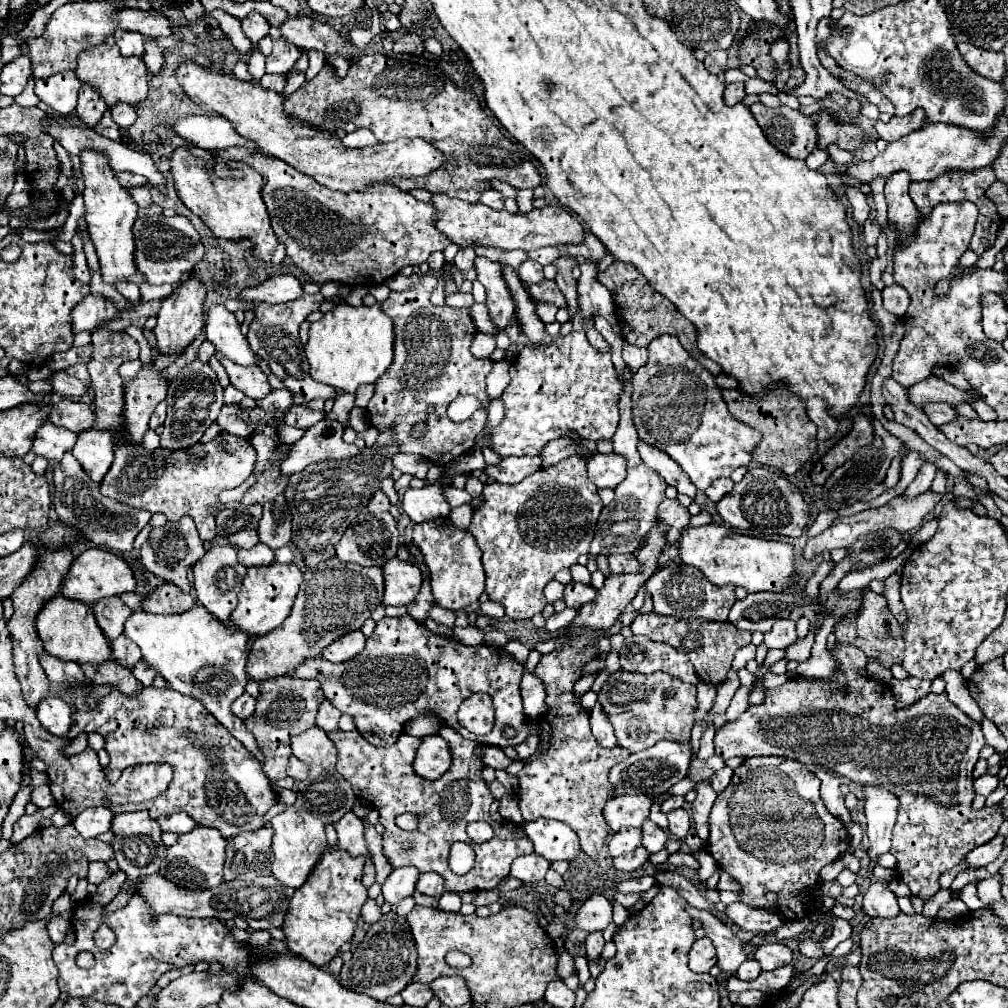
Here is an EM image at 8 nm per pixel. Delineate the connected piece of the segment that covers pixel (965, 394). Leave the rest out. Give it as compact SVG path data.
M935 375L909 387L909 395L911 395L911 403L915 403L915 405L925 405L925 403L959 405L959 403L973 403L975 399L981 397L979 391L975 391L975 389L961 391Z

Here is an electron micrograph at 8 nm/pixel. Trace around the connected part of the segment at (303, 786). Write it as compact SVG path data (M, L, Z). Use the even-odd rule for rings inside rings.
M311 727L309 731L293 737L291 749L299 761L307 763L309 775L305 781L297 783L297 801L293 805L289 805L283 813L275 815L271 821L271 827L275 831L275 835L273 835L273 853L275 853L273 877L285 885L297 889L313 873L313 867L319 863L319 859L327 847L325 825L335 823L337 819L341 819L341 815L351 811L357 797L355 797L351 785L337 773L337 769L335 769L337 749L333 747L331 739L327 737L327 733L323 729Z

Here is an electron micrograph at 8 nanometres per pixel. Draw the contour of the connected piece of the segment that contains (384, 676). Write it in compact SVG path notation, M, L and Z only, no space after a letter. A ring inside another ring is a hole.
M383 617L373 635L367 639L365 649L345 661L329 663L327 659L307 659L291 677L317 679L325 697L341 711L355 719L357 731L377 747L391 747L403 733L405 725L419 717L421 713L433 713L443 725L453 727L465 739L473 739L481 745L495 747L515 747L523 743L529 735L539 735L541 727L531 725L523 713L519 681L523 675L523 665L517 663L501 647L475 645L467 647L453 637L443 637L431 633L423 623L401 617ZM471 691L483 691L493 699L495 707L495 727L489 735L473 735L457 723L457 707L471 695ZM505 727L515 729L515 737L507 739L501 735Z

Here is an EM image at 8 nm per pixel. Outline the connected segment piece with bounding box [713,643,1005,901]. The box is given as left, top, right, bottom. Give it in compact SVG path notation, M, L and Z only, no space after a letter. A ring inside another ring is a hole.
M839 643L833 655L841 669L833 683L843 685L847 691L829 695L821 691L821 679L793 677L781 687L765 691L761 705L751 705L735 721L727 721L721 729L717 729L713 739L715 753L723 759L781 755L805 765L821 765L861 785L873 783L881 789L893 791L901 801L891 845L891 853L897 859L897 875L909 885L913 895L927 901L939 889L939 875L959 865L959 861L971 849L991 841L1005 821L1001 807L989 807L989 811L971 809L971 801L975 797L971 773L979 759L979 751L985 745L981 727L979 723L973 723L963 711L959 711L959 707L955 707L945 693L929 693L907 709L895 709L895 699L887 685L859 675L859 669L867 665L865 653L861 649Z

